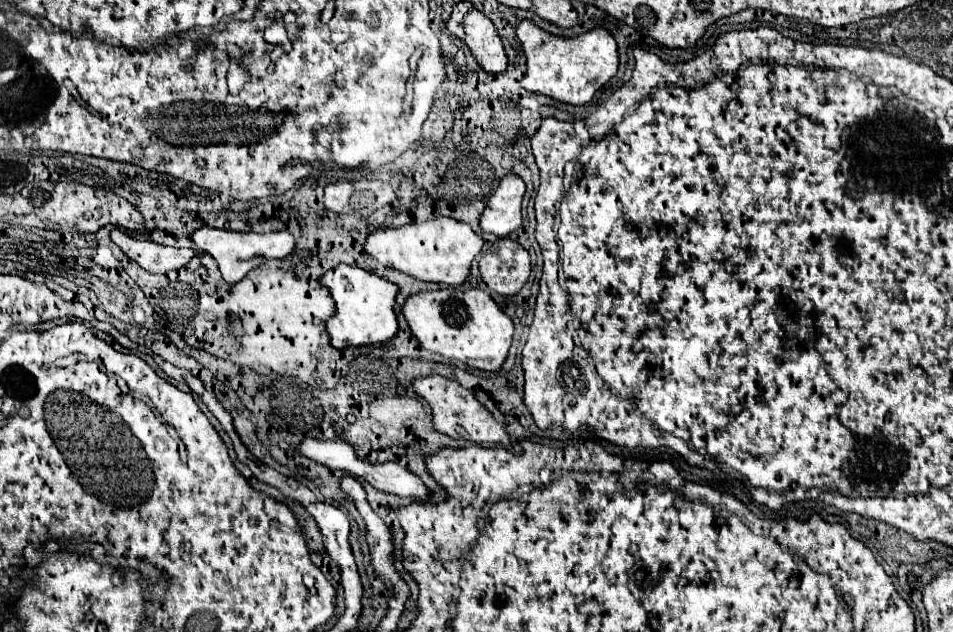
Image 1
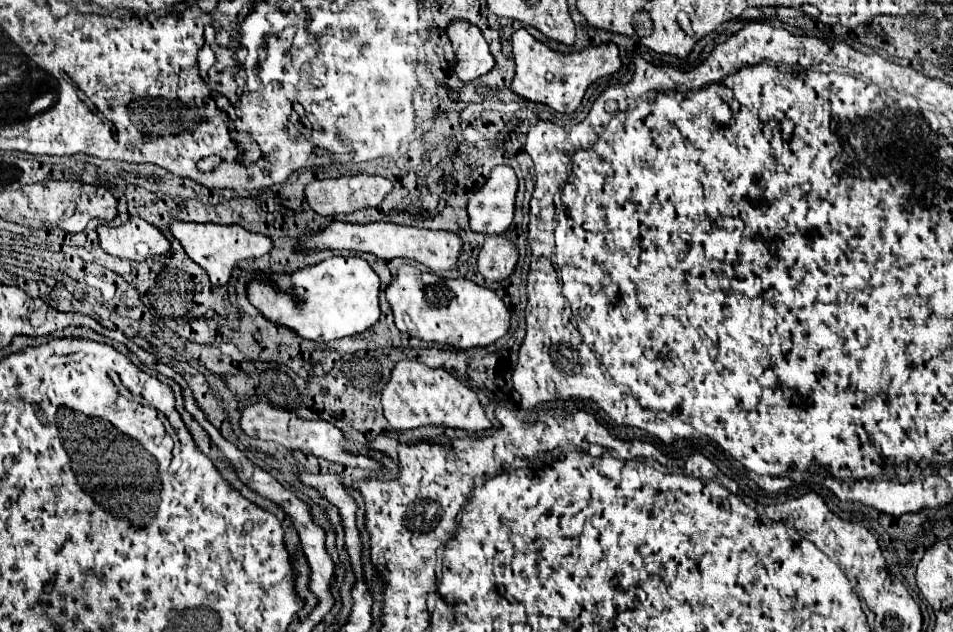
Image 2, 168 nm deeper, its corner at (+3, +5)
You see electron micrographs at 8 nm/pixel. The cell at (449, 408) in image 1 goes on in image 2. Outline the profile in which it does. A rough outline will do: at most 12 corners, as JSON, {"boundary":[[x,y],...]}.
{"boundary":[[399,361],[383,389],[393,429],[491,421],[477,395],[443,369]]}

